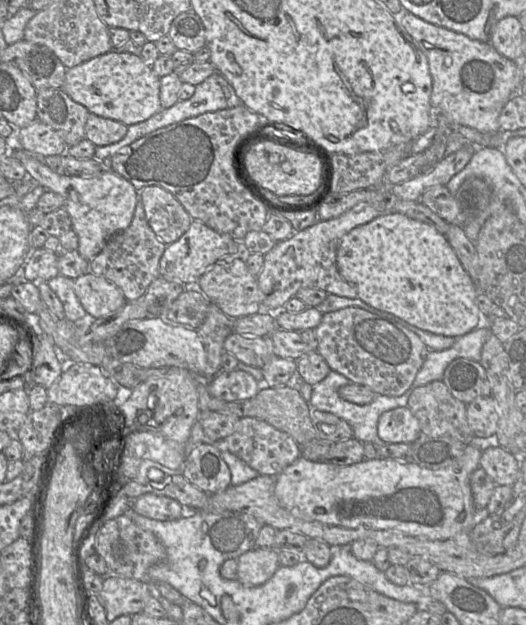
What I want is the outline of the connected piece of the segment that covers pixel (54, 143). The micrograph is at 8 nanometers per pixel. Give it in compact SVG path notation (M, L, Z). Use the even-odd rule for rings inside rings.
M39 120L20 129L18 146L39 157L63 155L69 148L56 130Z

